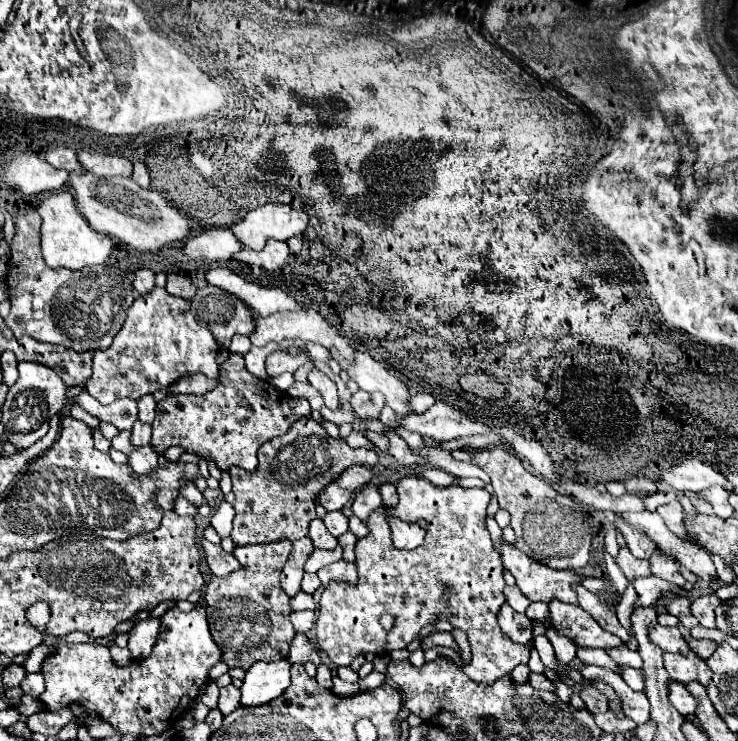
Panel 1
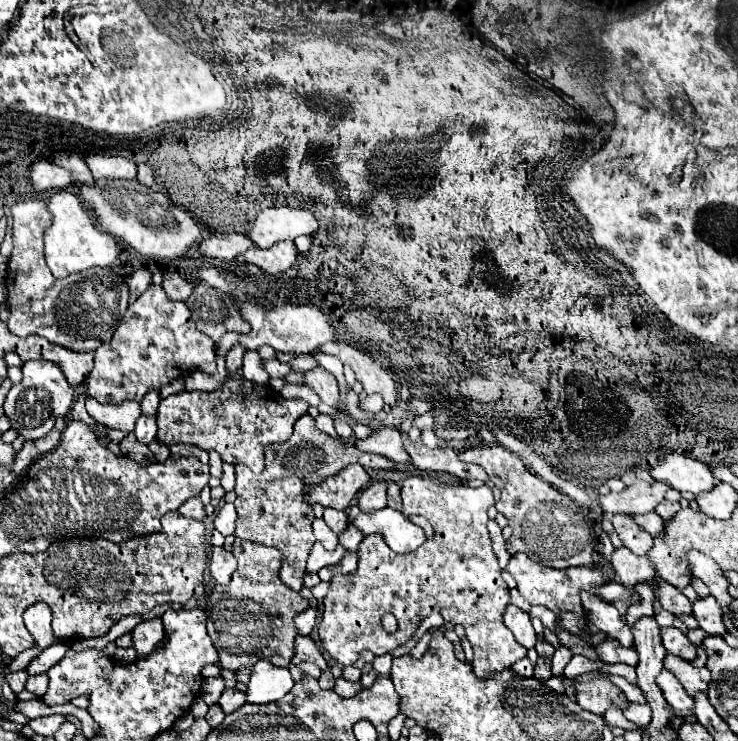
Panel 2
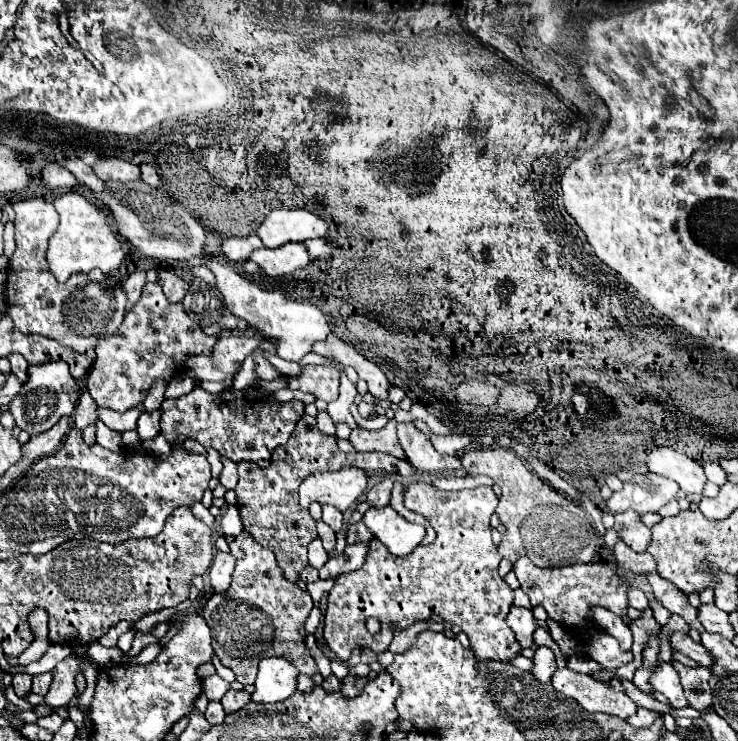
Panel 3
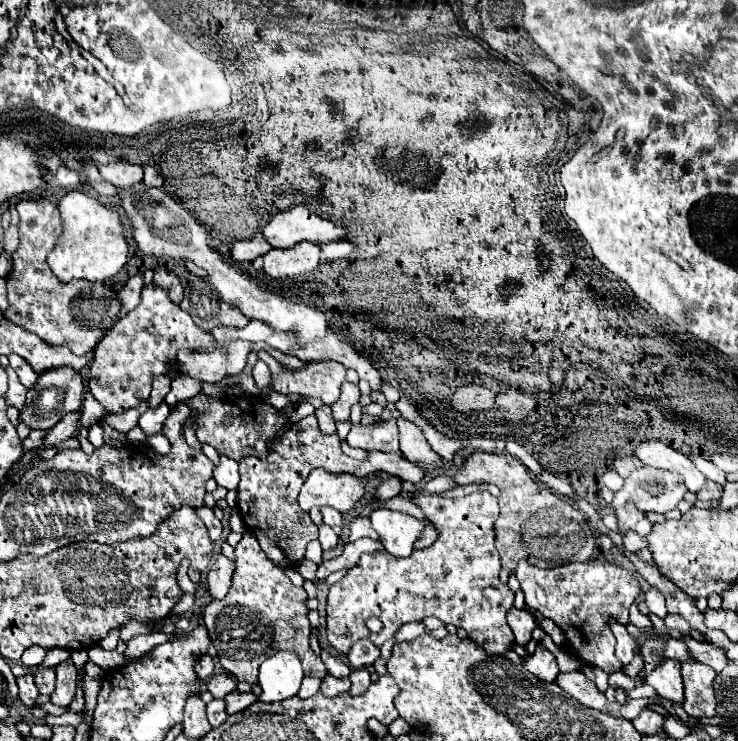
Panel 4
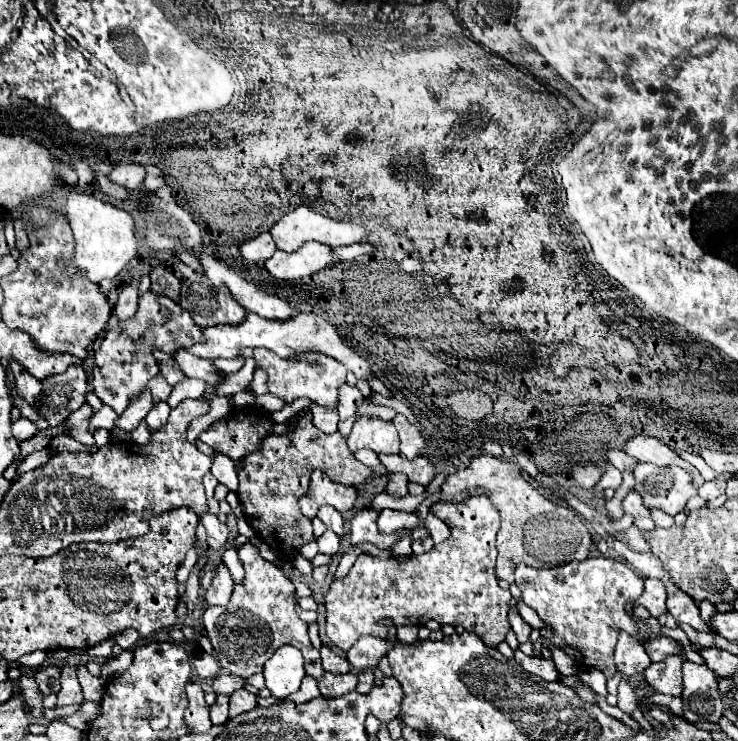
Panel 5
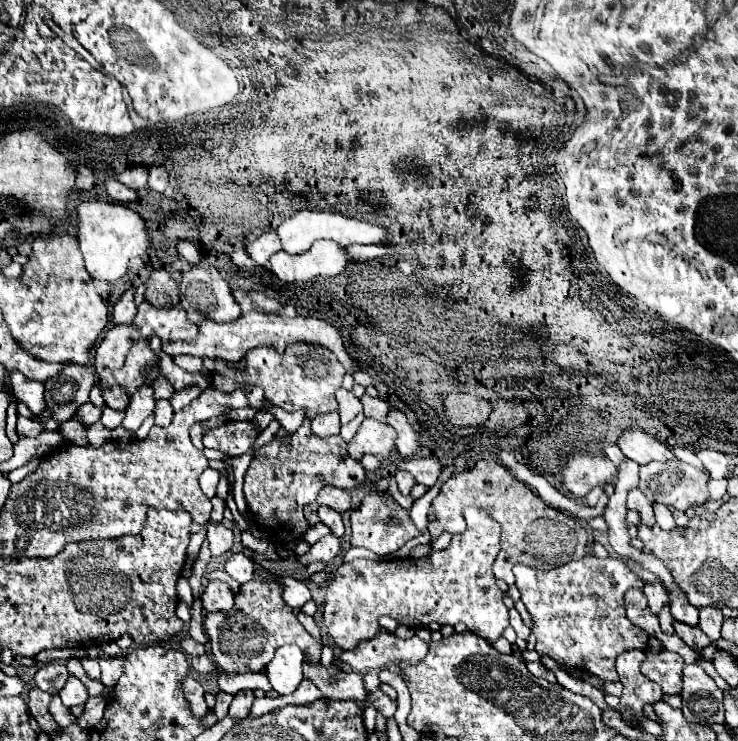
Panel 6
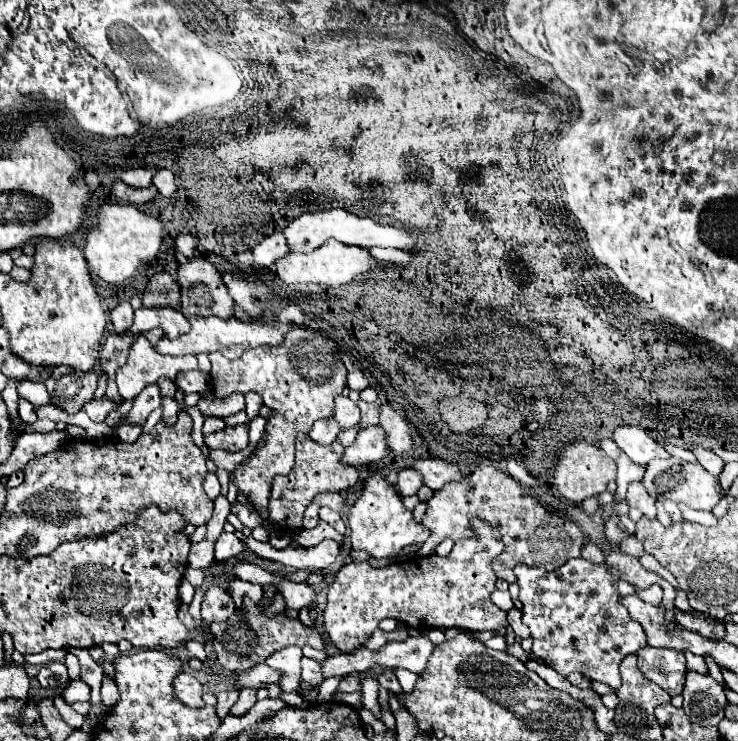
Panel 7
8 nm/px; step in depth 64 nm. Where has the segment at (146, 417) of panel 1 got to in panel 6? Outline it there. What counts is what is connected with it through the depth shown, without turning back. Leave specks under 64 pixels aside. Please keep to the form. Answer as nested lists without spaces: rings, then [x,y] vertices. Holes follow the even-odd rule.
[[[158,376],[158,378],[152,382],[152,386],[154,386],[154,396],[156,396],[156,400],[160,400],[160,398],[170,400],[172,394],[174,394],[172,384],[170,384],[164,376]]]

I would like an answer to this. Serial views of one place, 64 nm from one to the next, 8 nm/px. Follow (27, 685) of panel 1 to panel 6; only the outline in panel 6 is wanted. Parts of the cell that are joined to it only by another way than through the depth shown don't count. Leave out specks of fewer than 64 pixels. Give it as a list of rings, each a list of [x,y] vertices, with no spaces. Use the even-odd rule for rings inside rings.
[[[48,662],[48,664],[40,666],[34,680],[36,680],[36,686],[40,690],[44,690],[48,694],[58,694],[62,690],[62,686],[66,684],[66,680],[68,680],[68,670],[66,670],[64,664]]]

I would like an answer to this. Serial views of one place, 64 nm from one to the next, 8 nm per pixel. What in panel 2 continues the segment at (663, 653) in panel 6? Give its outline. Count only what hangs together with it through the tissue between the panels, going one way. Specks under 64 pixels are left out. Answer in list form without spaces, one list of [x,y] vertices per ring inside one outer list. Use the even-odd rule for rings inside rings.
[[[664,668],[656,676],[656,684],[672,708],[676,708],[676,710],[692,710],[694,708],[694,700],[688,700],[688,694],[684,694],[684,688],[680,688],[676,676],[670,670]]]

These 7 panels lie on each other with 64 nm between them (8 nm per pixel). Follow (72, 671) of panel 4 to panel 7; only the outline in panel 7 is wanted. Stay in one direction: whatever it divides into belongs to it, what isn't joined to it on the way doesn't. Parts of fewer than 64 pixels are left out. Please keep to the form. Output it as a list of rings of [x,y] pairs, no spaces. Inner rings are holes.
[[[72,680],[64,688],[64,702],[74,704],[74,702],[84,702],[84,700],[88,700],[88,684],[84,684],[82,680]]]

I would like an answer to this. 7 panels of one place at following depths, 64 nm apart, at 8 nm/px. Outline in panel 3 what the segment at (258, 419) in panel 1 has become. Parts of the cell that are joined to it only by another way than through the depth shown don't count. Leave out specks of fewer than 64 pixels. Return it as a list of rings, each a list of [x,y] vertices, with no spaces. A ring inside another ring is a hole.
[[[198,388],[178,400],[164,400],[162,412],[160,432],[168,438],[170,444],[172,440],[184,442],[186,438],[194,438],[202,446],[218,450],[232,462],[250,460],[262,468],[268,468],[272,450],[290,438],[296,420],[300,420],[304,414],[304,404],[298,400],[280,404],[272,398],[272,394],[260,388],[246,388],[240,392],[228,388],[220,394],[210,394]]]

